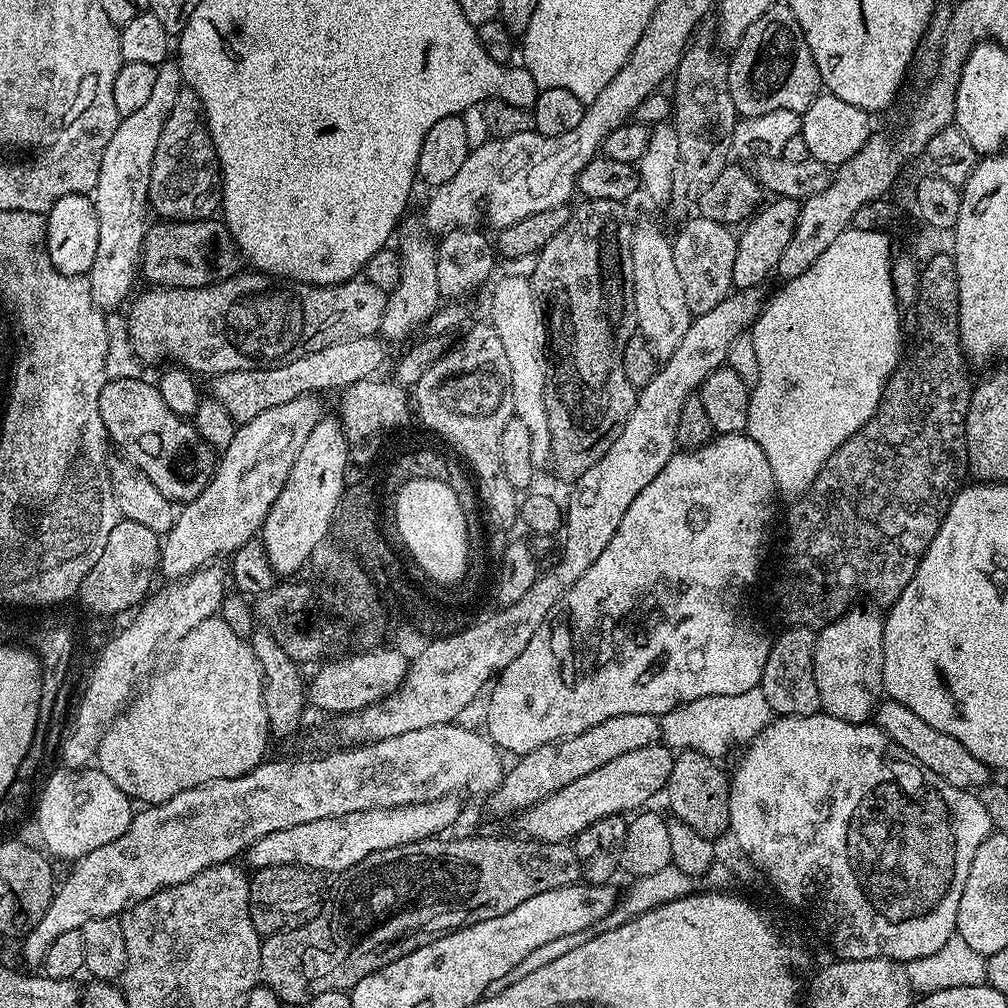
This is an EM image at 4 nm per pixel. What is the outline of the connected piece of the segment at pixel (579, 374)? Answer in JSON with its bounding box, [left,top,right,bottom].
[531,200,638,482]

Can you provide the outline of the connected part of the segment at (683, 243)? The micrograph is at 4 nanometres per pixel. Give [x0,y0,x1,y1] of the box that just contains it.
[672,216,737,317]

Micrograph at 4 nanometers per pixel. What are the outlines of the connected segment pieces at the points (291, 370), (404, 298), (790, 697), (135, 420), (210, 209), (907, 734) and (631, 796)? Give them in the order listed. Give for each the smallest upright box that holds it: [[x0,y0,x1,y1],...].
[[211,335,385,425],[379,219,442,342],[760,627,821,716],[98,376,217,506],[148,86,221,221],[874,698,990,790],[518,742,673,844]]

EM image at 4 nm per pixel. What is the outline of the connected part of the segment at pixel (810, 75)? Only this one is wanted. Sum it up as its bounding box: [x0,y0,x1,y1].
[728,2,822,117]

